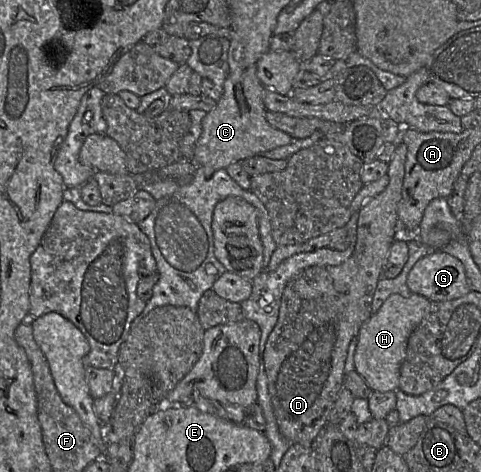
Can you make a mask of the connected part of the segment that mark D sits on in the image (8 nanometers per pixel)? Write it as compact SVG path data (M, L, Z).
M398 141L389 163L389 184L386 189L366 202L359 211L354 253L338 266L311 266L288 282L282 295L280 314L264 352L268 390L281 434L291 444L314 447L340 392L345 388L345 364L351 341L362 325L372 316L372 302L390 253L398 238L398 203L402 199L407 157L406 145Z

